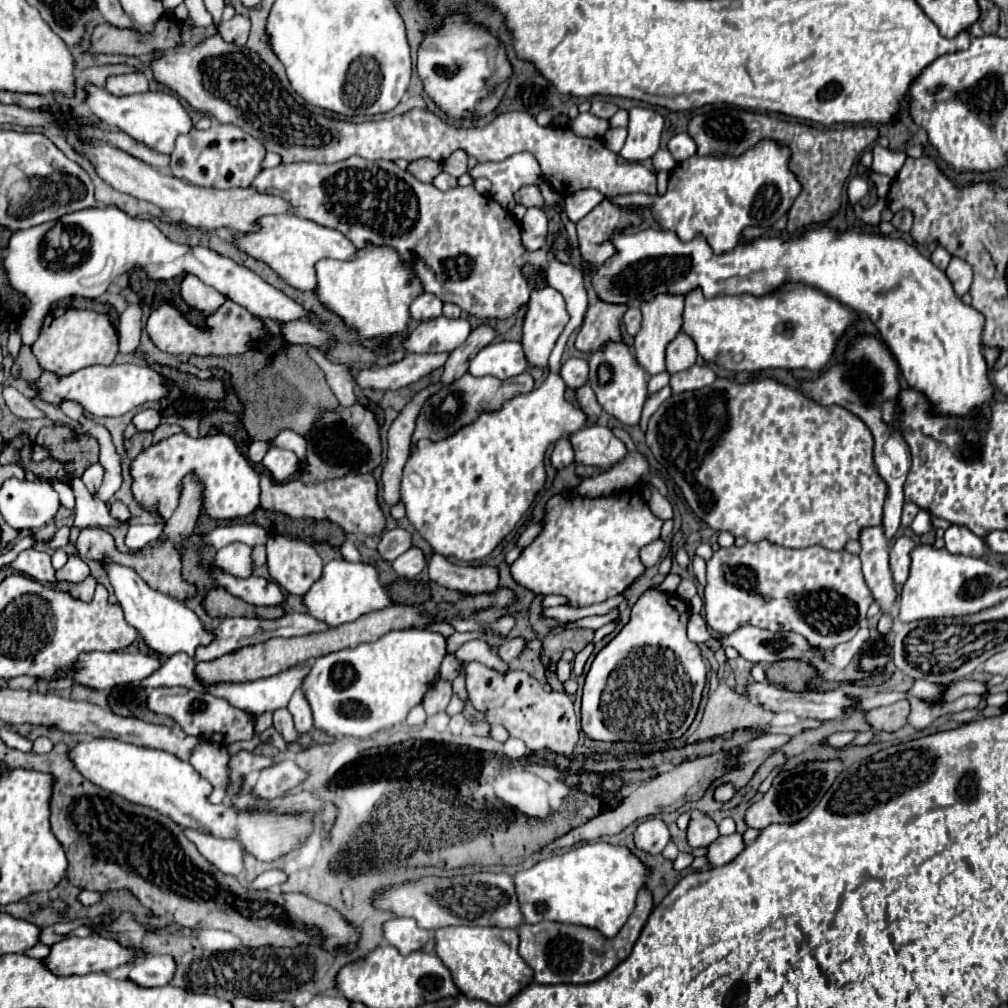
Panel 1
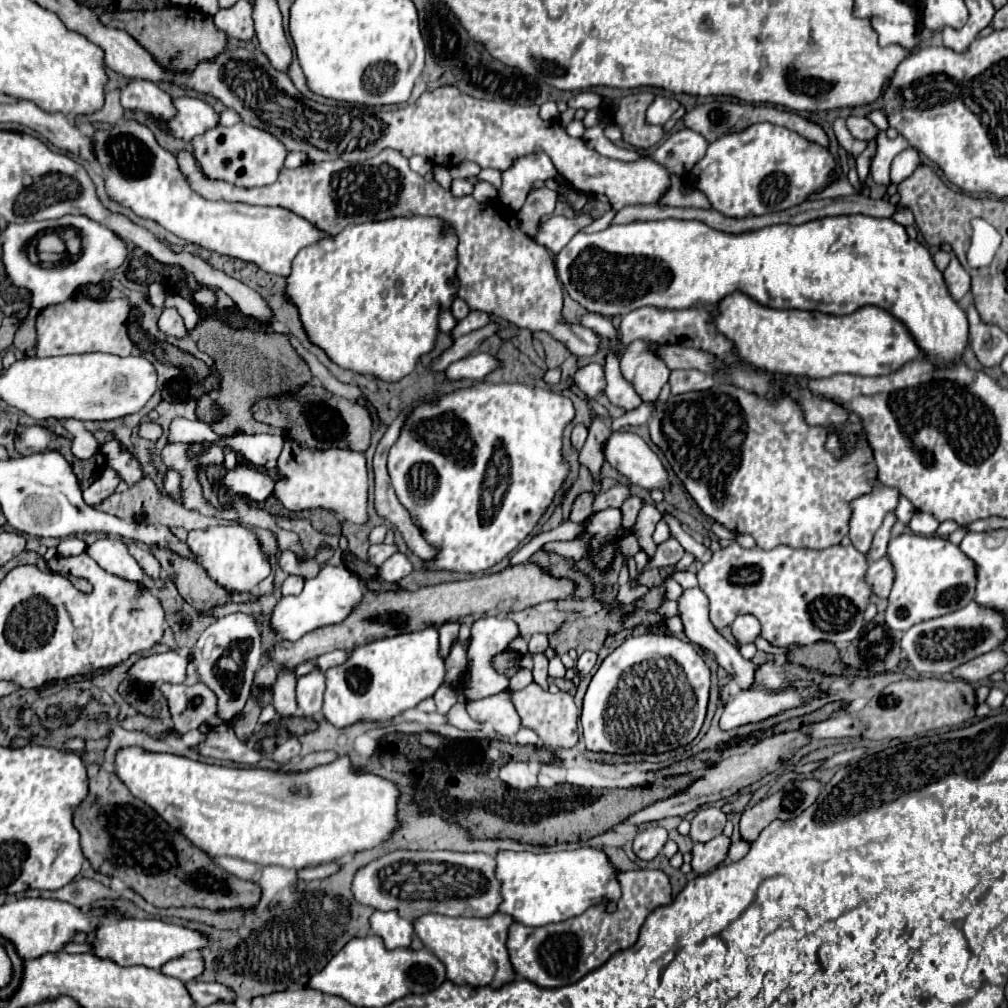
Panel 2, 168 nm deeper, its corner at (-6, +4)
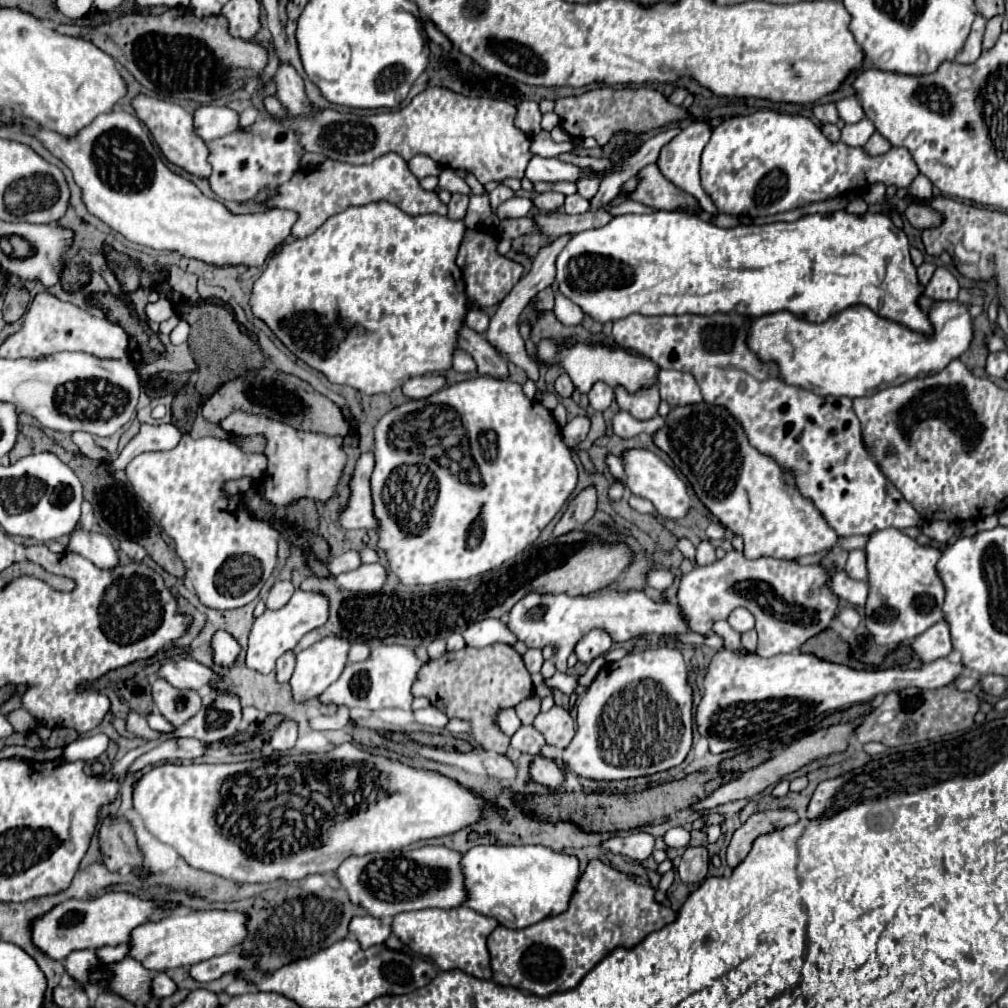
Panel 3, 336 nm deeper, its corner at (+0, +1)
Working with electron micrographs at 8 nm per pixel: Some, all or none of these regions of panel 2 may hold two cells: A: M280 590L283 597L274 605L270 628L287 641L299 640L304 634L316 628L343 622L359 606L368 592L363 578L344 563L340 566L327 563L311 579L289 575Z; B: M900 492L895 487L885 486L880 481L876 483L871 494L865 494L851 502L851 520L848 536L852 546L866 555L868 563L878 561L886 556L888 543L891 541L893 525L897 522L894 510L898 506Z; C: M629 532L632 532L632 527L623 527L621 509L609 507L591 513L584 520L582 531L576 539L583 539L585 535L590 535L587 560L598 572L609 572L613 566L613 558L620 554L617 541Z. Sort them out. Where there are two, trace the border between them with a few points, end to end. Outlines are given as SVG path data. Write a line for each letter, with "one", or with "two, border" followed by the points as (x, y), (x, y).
A: two, border (306, 579), (301, 591), (283, 597)
B: two, border (893, 511), (890, 511), (882, 519), (880, 526), (872, 537), (871, 547), (866, 555)
C: one

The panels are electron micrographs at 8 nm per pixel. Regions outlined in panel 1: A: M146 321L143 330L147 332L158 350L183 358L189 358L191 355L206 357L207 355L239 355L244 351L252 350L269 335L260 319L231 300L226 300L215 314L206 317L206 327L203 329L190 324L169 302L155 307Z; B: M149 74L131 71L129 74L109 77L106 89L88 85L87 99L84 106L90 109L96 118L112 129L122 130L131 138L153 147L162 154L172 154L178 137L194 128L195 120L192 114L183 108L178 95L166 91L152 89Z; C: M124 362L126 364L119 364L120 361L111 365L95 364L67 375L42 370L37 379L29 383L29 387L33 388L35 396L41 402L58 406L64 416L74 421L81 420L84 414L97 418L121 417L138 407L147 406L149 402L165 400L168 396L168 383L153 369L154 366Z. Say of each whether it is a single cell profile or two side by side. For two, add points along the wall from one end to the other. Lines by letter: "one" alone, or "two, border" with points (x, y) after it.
A: one
B: two, border (106, 88), (114, 95), (128, 95), (151, 89)
C: two, border (58, 406), (64, 400), (76, 401), (85, 413)

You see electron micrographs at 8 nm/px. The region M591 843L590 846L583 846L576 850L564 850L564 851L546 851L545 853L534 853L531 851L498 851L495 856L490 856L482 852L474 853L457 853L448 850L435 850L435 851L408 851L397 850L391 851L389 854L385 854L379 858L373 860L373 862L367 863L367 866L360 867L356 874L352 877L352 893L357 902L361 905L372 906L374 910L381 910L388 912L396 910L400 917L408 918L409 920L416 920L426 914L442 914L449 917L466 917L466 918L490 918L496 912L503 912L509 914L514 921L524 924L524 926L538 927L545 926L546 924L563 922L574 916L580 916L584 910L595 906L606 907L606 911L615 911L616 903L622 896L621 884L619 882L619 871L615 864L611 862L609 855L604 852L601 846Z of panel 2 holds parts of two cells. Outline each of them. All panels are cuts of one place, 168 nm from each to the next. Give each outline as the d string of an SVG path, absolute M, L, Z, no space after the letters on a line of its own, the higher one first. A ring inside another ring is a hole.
M591 843L576 850L546 851L545 853L534 853L531 851L498 851L494 856L496 861L496 878L501 883L503 903L499 905L499 911L509 914L514 921L524 926L538 927L546 924L563 922L574 916L580 916L584 910L595 906L606 907L606 911L615 911L616 903L622 896L621 884L619 882L619 871L611 862L609 855L601 846Z
M397 850L360 867L352 877L352 893L361 905L372 906L375 911L396 910L400 917L413 921L426 914L490 918L503 903L495 870L494 856L482 852Z

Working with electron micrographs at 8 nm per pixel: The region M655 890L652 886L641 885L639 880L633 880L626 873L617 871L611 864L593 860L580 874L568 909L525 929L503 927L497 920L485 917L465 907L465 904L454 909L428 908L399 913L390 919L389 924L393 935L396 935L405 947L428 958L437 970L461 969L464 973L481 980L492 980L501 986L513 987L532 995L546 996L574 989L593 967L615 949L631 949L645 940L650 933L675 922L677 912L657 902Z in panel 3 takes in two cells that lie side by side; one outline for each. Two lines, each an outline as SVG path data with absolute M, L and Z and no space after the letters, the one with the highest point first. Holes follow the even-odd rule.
M598 860L590 861L585 871L580 874L566 911L547 917L525 929L508 929L498 925L487 936L492 981L539 996L574 989L606 955L619 948L631 949L645 940L650 933L659 931L677 920L677 912L655 900L655 890L652 886L641 885L639 880L633 880L626 873L617 871L611 864Z
M463 904L454 909L428 908L399 913L390 919L389 924L393 935L396 935L405 947L428 958L437 970L461 969L481 980L492 980L487 936L499 925L492 917L485 917Z

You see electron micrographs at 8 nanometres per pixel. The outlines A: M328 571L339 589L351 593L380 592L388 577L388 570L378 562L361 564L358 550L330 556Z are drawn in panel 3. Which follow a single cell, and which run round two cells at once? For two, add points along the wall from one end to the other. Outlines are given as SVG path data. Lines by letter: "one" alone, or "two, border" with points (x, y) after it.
A: two, border (361, 564), (353, 570), (339, 573), (334, 578)

